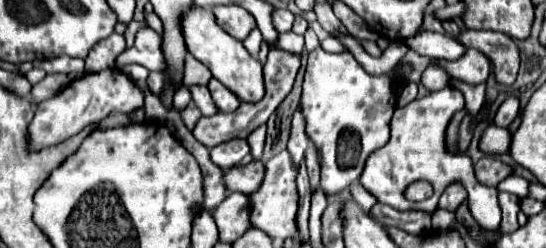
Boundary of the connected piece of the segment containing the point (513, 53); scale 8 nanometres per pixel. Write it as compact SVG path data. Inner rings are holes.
M463 30L459 32L457 40L465 48L481 50L491 60L495 82L503 86L513 84L513 70L519 68L519 48L507 34L487 30Z

